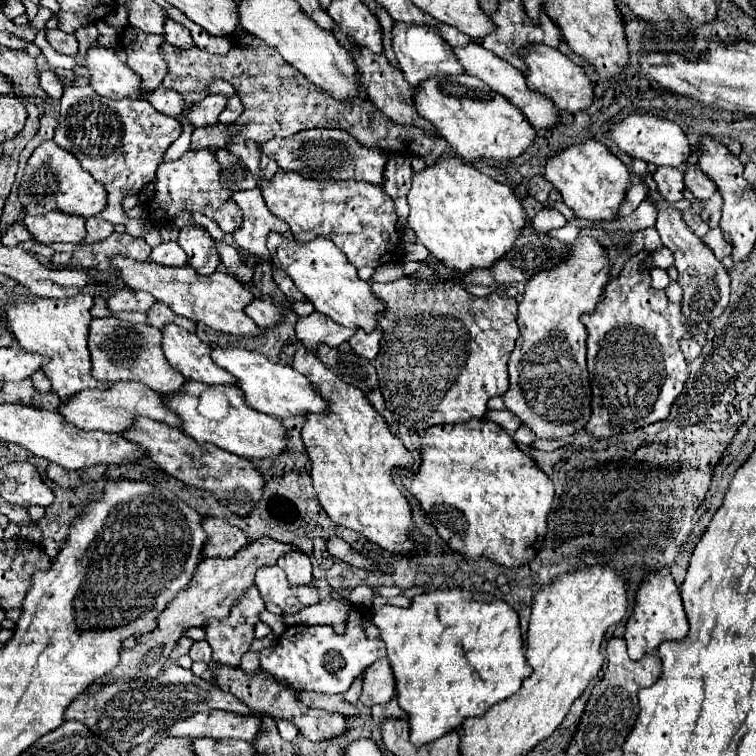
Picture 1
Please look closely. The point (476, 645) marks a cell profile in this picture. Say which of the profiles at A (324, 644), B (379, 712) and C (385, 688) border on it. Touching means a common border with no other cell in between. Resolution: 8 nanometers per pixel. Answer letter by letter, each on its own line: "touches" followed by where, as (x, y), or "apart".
A: touches (377, 627)
B: touches (400, 707)
C: touches (392, 673)

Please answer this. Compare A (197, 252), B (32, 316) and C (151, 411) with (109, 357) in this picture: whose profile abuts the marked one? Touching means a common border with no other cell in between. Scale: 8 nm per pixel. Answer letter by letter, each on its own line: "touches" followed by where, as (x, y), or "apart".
A: apart
B: touches (90, 358)
C: touches (140, 383)

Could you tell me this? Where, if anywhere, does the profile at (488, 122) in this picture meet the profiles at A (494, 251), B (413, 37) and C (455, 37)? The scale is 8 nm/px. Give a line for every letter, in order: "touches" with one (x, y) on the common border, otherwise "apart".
A: touches (461, 159)
B: touches (440, 74)
C: apart

